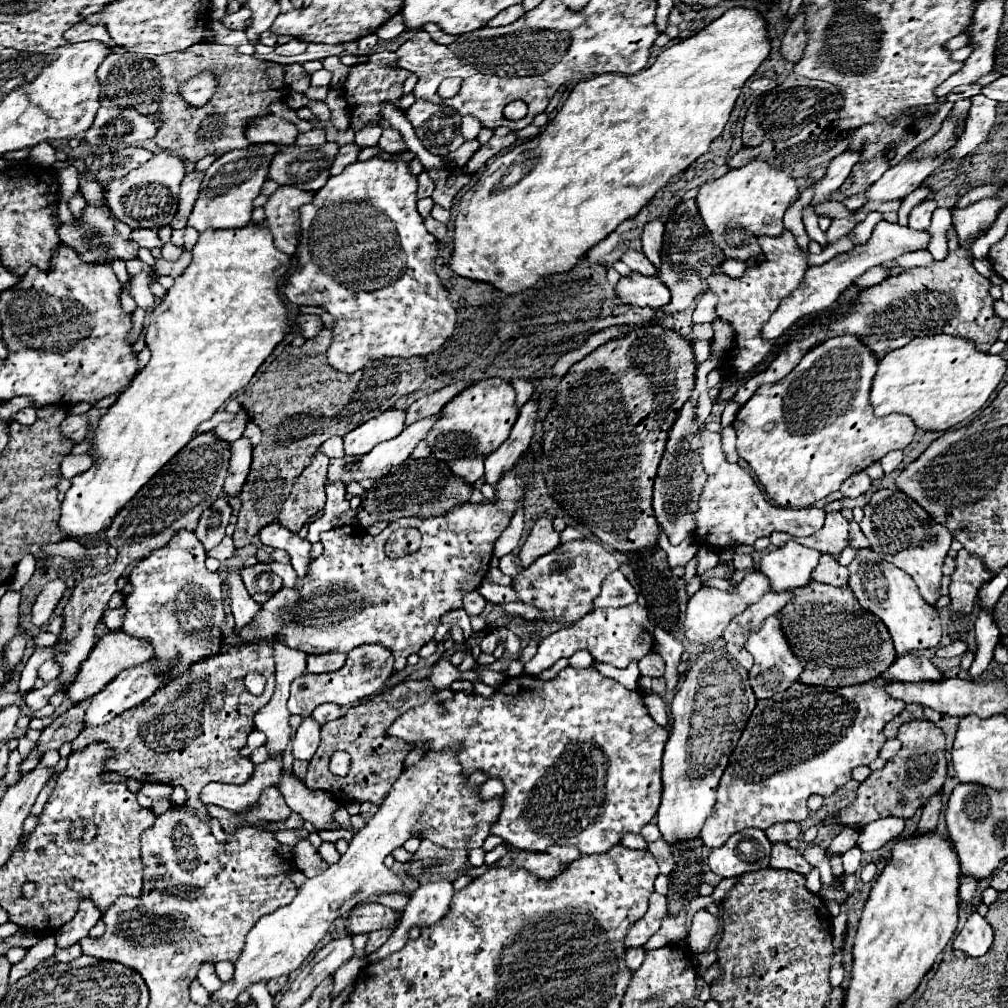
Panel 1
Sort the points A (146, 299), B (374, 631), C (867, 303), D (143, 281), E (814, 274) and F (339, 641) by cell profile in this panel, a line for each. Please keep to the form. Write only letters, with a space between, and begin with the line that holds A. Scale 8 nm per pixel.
A D
B F
C
E

